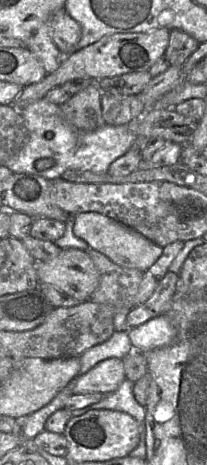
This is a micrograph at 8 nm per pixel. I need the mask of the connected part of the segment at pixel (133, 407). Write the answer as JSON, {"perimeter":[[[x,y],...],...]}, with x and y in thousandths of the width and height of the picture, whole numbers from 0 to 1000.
{"perimeter":[[[604,815],[575,834],[531,847],[507,847],[507,856],[483,865],[430,871],[430,877],[343,882],[348,895],[382,895],[440,880],[536,880],[618,888],[676,912],[676,951],[662,961],[700,955],[700,897],[705,877],[671,869],[647,849],[638,819]]]}

